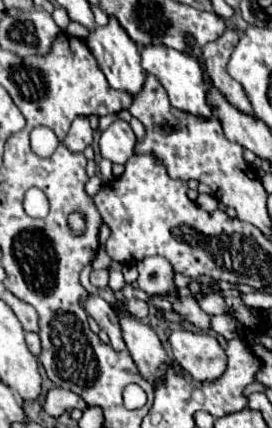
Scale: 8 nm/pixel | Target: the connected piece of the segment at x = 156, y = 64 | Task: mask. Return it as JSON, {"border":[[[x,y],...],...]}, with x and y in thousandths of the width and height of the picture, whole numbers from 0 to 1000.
{"border":[[[533,105],[511,124],[526,161],[563,171],[585,185],[585,194],[614,208],[636,250],[732,273],[776,273],[776,250],[761,245],[761,199],[746,194],[746,166],[732,147],[710,143],[710,133],[643,114],[614,114],[614,105]]]}

